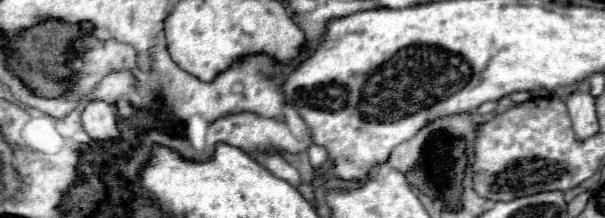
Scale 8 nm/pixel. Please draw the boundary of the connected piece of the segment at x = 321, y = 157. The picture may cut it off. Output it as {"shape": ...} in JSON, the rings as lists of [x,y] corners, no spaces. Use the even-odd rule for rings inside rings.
{"shape":[[[313,144],[313,146],[309,146],[309,162],[311,162],[311,166],[317,170],[317,172],[321,172],[319,170],[319,166],[327,160],[327,150],[323,148],[323,146],[317,146],[317,144]]]}

